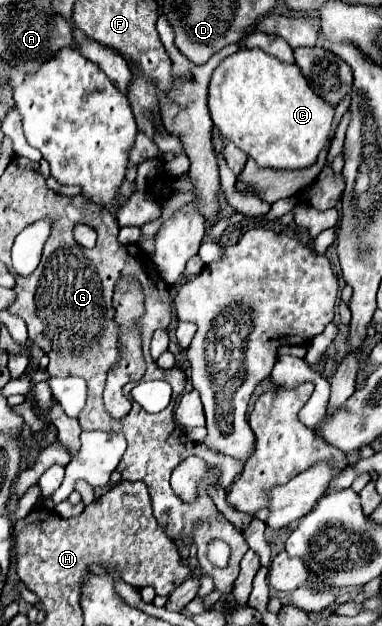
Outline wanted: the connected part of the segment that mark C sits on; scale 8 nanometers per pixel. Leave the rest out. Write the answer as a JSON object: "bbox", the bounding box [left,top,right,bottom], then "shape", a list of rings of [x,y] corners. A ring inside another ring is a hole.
{"bbox":[209,48,335,170],"shape":[[[243,48],[231,56],[227,56],[213,72],[209,82],[209,110],[211,120],[219,128],[221,136],[233,142],[239,150],[243,150],[249,158],[253,158],[263,168],[275,170],[301,170],[311,166],[319,152],[327,148],[331,140],[333,114],[335,108],[323,98],[319,98],[303,78],[299,66],[285,64],[261,48]]]}

